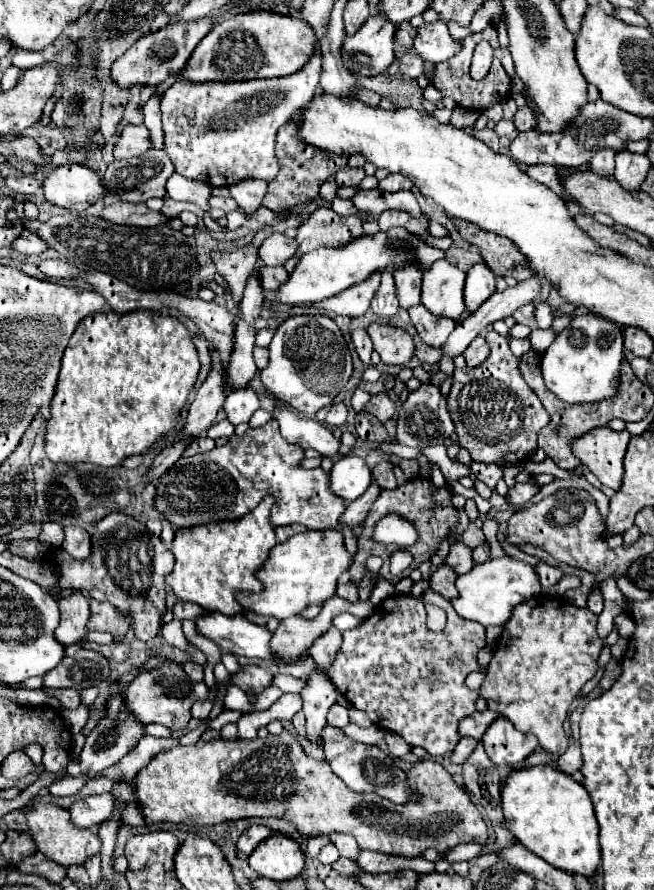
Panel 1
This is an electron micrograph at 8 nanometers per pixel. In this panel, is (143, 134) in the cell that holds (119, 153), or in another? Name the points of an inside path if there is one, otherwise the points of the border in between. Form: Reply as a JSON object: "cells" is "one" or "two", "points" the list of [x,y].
{"cells":"one","points":[[129,140]]}

